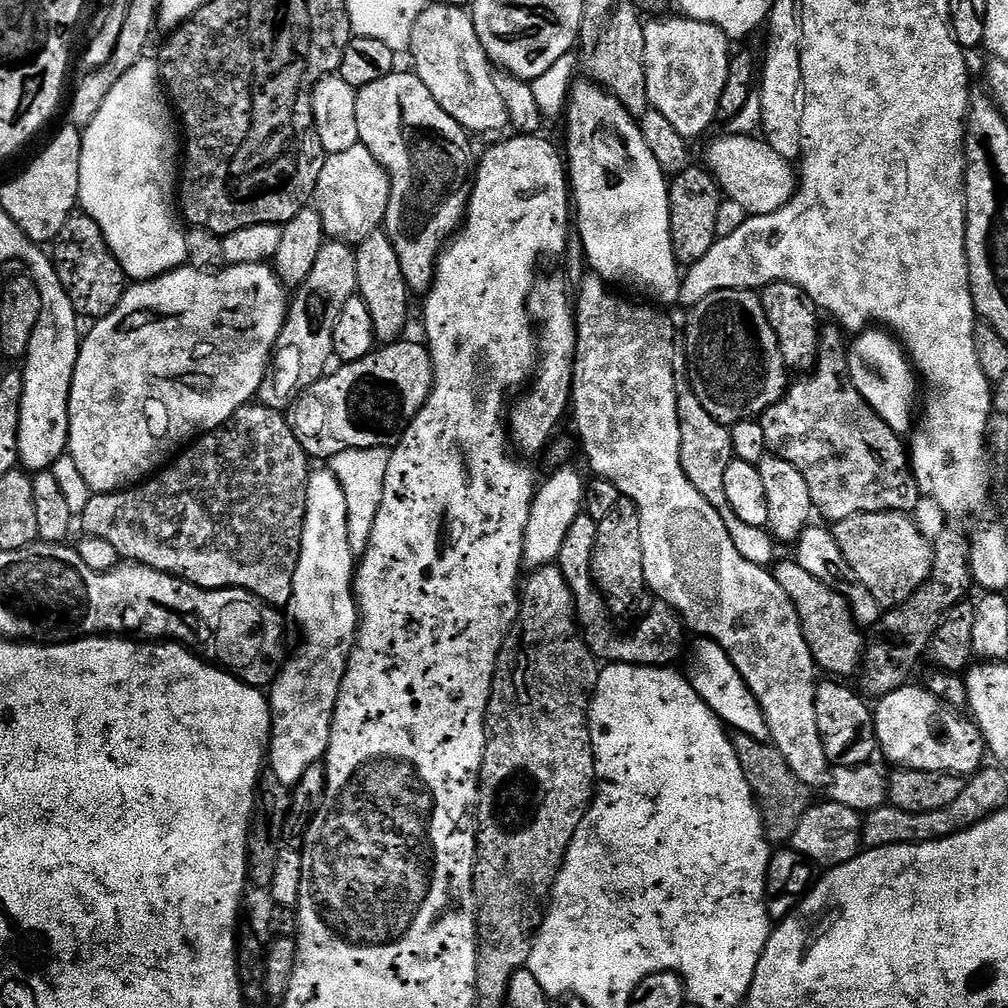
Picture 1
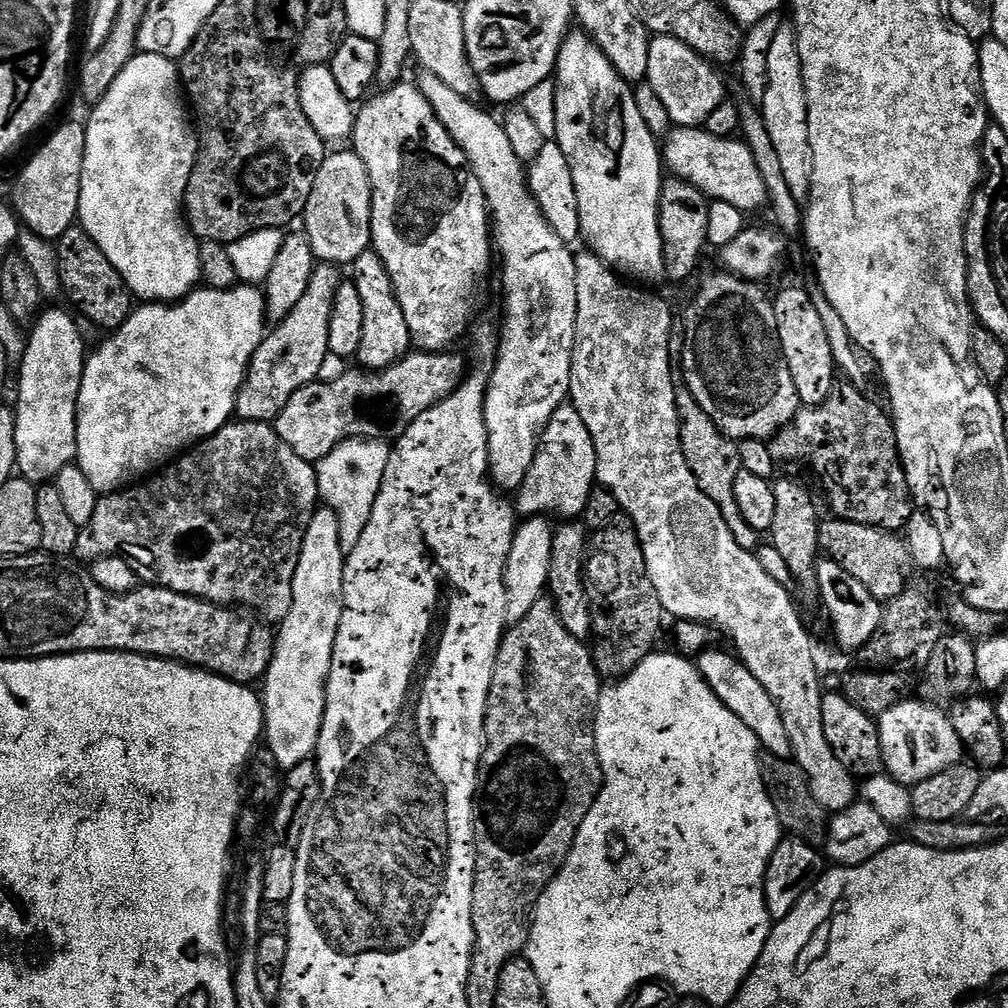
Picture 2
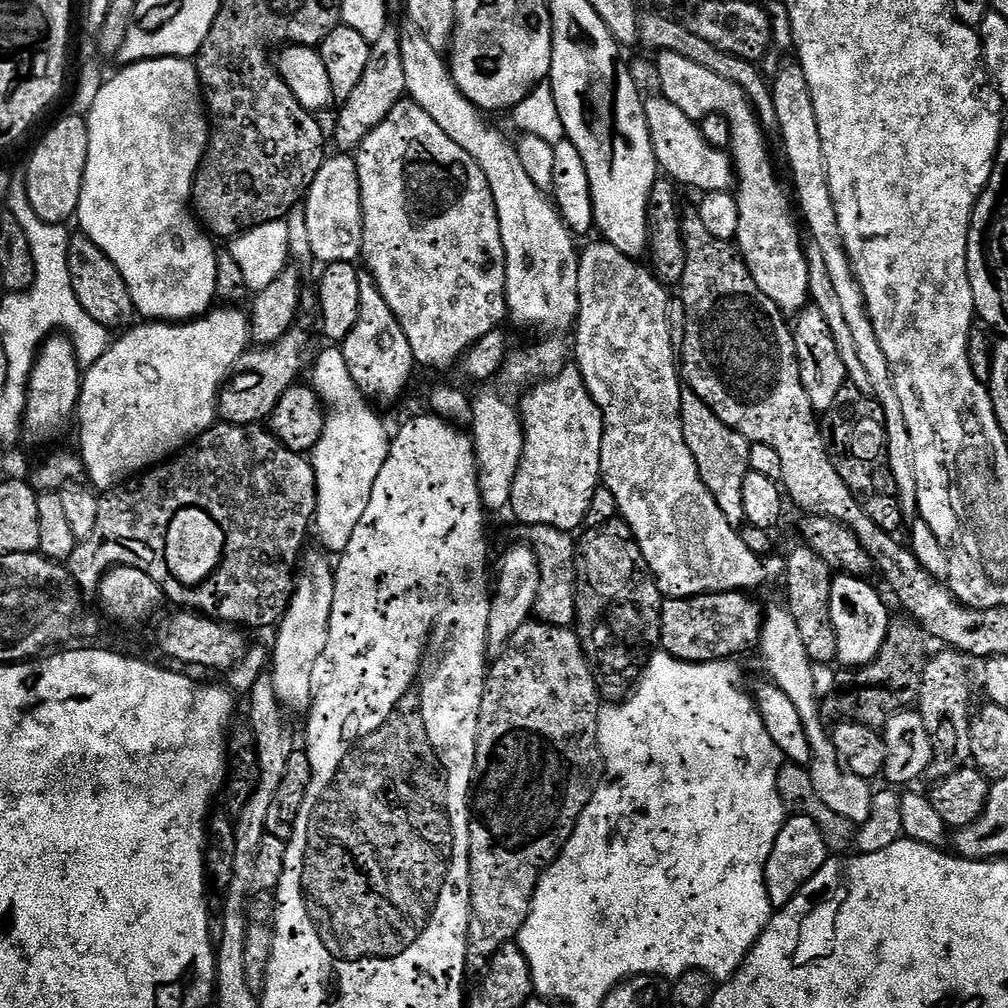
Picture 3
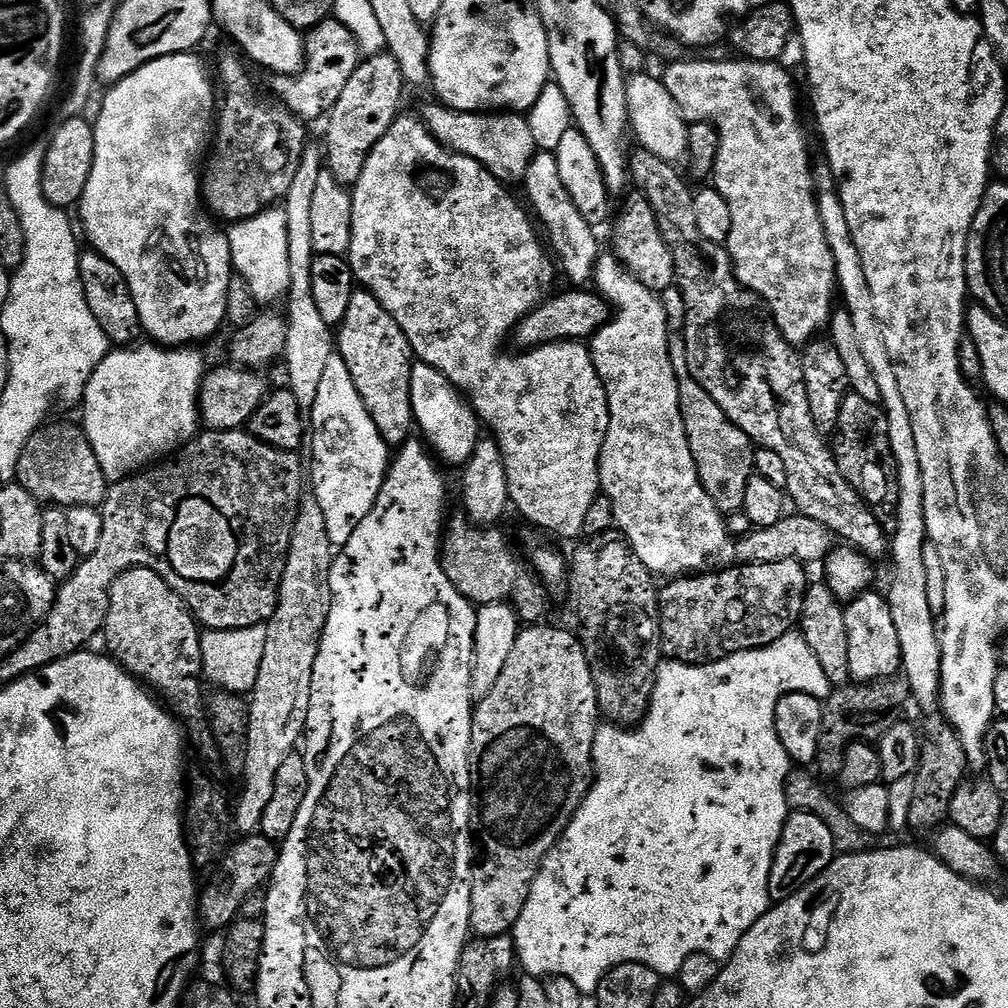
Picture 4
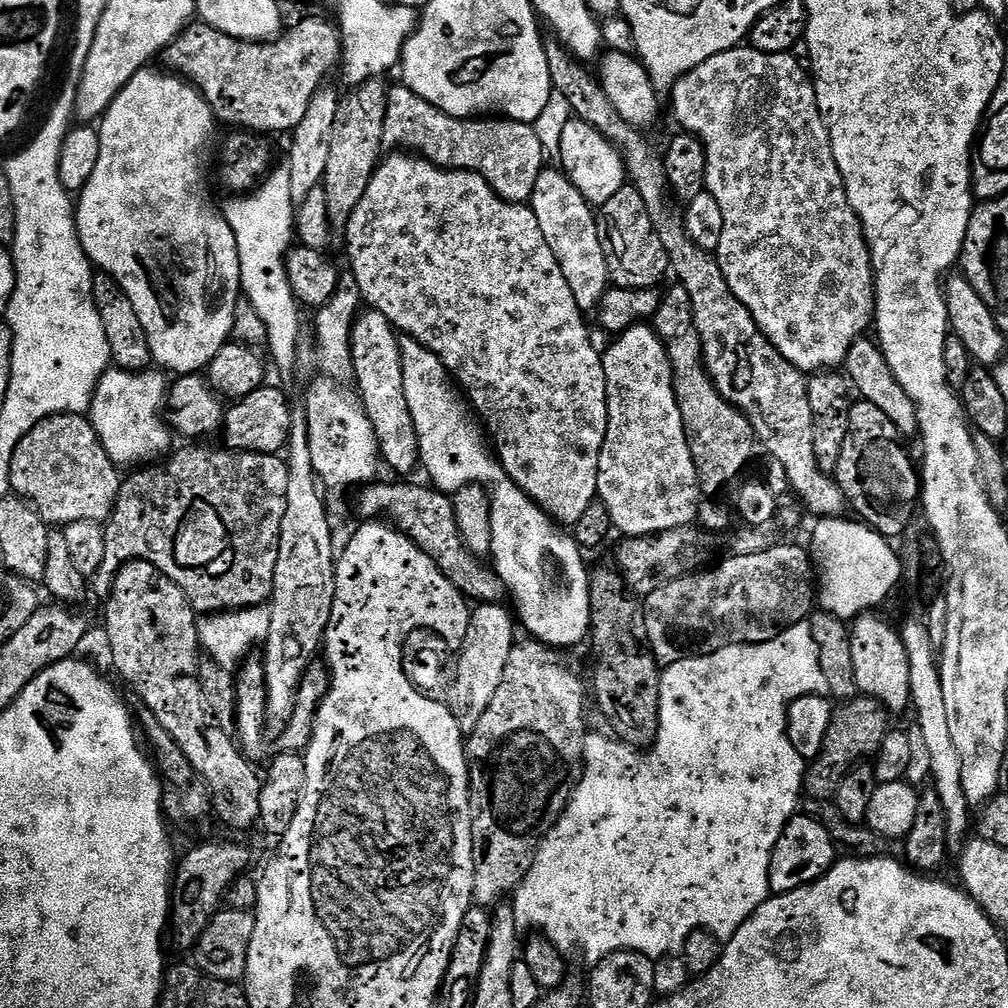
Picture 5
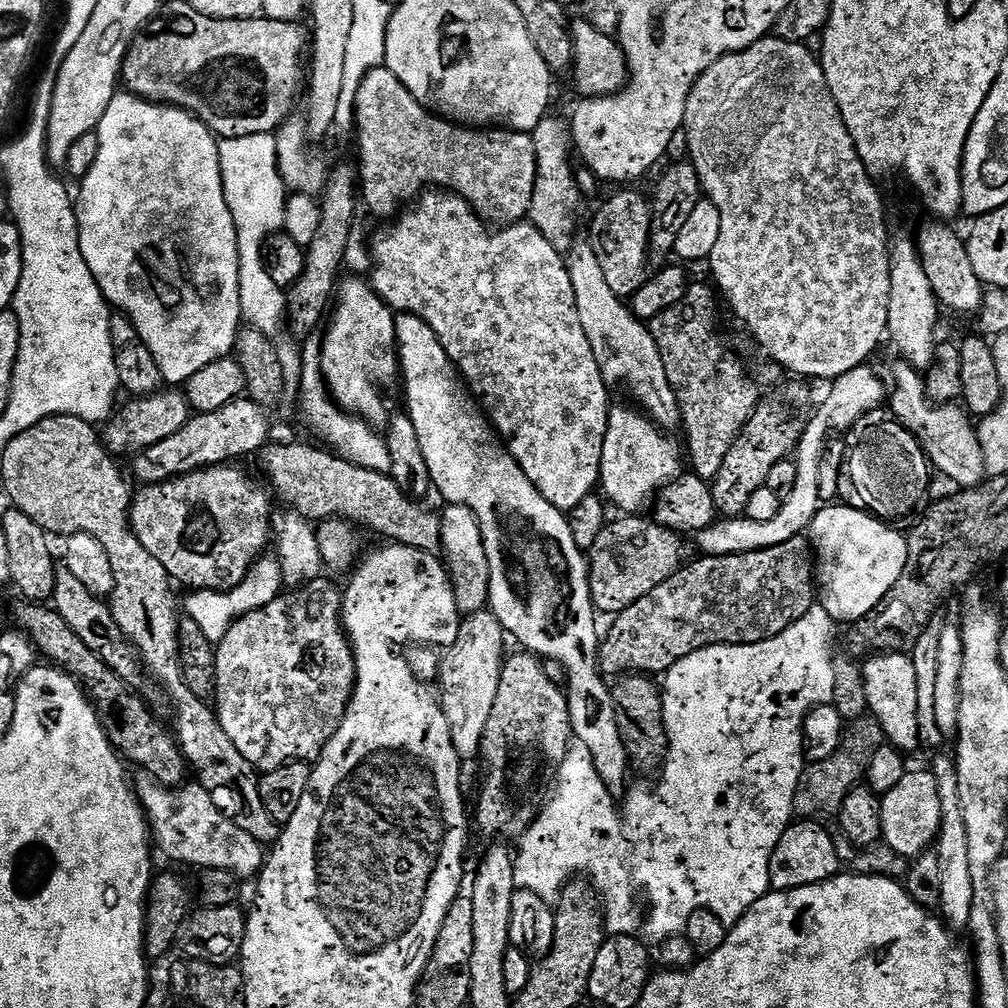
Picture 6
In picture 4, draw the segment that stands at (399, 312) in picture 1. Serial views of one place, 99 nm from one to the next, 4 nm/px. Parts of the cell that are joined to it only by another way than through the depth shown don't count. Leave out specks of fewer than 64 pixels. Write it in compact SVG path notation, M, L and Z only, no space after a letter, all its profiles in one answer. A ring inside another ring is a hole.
M363 290L352 293L346 318L338 328L338 354L346 362L370 418L374 418L374 426L378 426L378 434L390 446L407 444L414 432L410 398L412 347L398 322L386 314L374 294Z

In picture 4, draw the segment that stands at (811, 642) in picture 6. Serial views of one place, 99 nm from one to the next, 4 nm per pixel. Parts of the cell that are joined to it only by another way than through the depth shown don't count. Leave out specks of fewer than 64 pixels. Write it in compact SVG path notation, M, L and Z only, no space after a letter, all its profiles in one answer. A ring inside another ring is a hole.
M796 630L787 632L782 638L778 638L778 642L765 648L736 652L733 656L707 664L661 663L656 669L656 685L643 720L629 728L604 722L596 729L592 755L595 772L592 789L560 835L560 841L545 856L540 873L534 878L532 889L526 898L526 906L510 933L519 967L524 967L523 971L529 976L570 978L570 982L574 982L580 992L592 994L604 975L614 970L614 966L641 964L650 966L650 970L654 970L662 978L672 978L682 970L682 962L686 962L690 954L710 954L710 958L721 962L729 960L738 942L742 942L746 930L750 930L750 926L754 926L754 922L758 922L758 918L762 918L762 914L769 910L770 866L784 824L790 815L784 787L794 765L786 754L786 746L782 746L778 738L776 707L780 699L791 692L827 694L833 688L834 685L830 678L826 678L818 658L814 658L814 650L806 646L803 636Z

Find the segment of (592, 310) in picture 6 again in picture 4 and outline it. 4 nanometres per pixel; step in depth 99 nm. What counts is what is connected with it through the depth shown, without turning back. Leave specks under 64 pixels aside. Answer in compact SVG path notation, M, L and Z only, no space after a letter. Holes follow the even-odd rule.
M537 151L526 170L522 187L528 191L528 200L532 203L531 211L535 219L539 221L542 228L542 223L544 223L543 231L546 233L547 243L558 259L559 265L561 262L564 266L564 272L568 275L569 282L572 283L569 285L587 285L584 283L587 280L589 283L596 275L596 264L600 261L602 249L596 241L597 229L588 224L586 218L582 218L578 206L574 206L570 190L566 190L566 185L562 182L562 174L558 171L555 152Z

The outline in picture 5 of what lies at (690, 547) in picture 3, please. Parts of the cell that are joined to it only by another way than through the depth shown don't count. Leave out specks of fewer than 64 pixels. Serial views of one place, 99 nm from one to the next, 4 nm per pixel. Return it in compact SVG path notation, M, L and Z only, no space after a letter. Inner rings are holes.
M647 323L635 324L619 333L616 340L602 352L606 374L606 398L608 399L608 425L606 438L598 458L597 497L610 510L612 527L625 537L658 536L675 528L687 528L697 519L698 505L702 499L698 474L690 446L686 442L686 430L682 422L682 410L678 410L676 391L672 385L672 367L655 327Z

